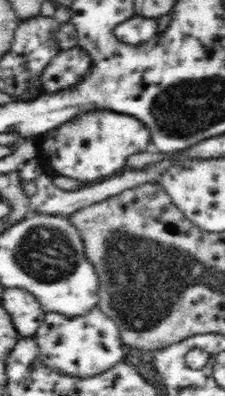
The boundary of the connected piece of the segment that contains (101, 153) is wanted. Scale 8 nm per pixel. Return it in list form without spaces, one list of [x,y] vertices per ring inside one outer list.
[[[107,111],[78,113],[71,121],[47,132],[48,139],[41,145],[41,153],[36,156],[47,168],[45,173],[64,175],[84,183],[94,183],[110,175],[120,174],[126,167],[126,159],[136,153],[144,153],[151,148],[150,130],[145,123],[129,114]]]

